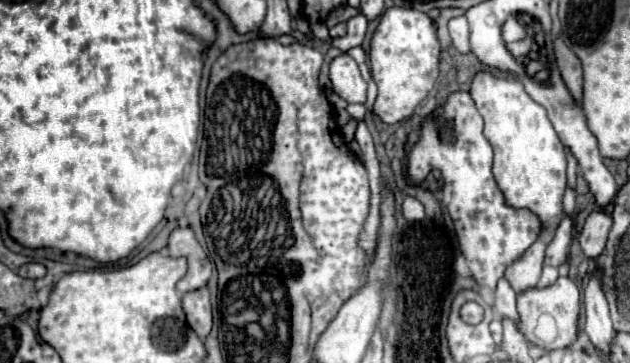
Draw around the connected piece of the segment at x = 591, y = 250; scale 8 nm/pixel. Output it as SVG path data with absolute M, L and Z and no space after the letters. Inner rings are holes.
M593 211L587 217L587 221L579 233L579 245L581 245L581 251L585 253L585 257L597 259L603 253L611 223L613 221L607 211Z

